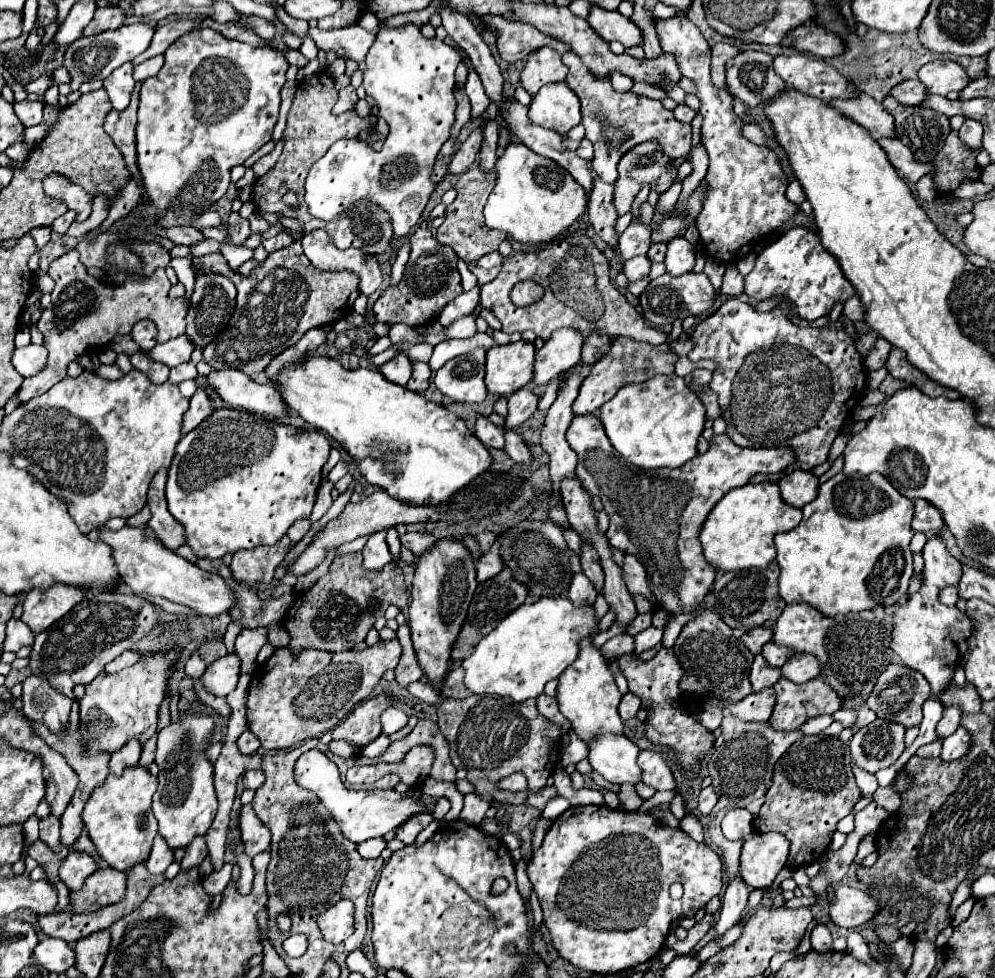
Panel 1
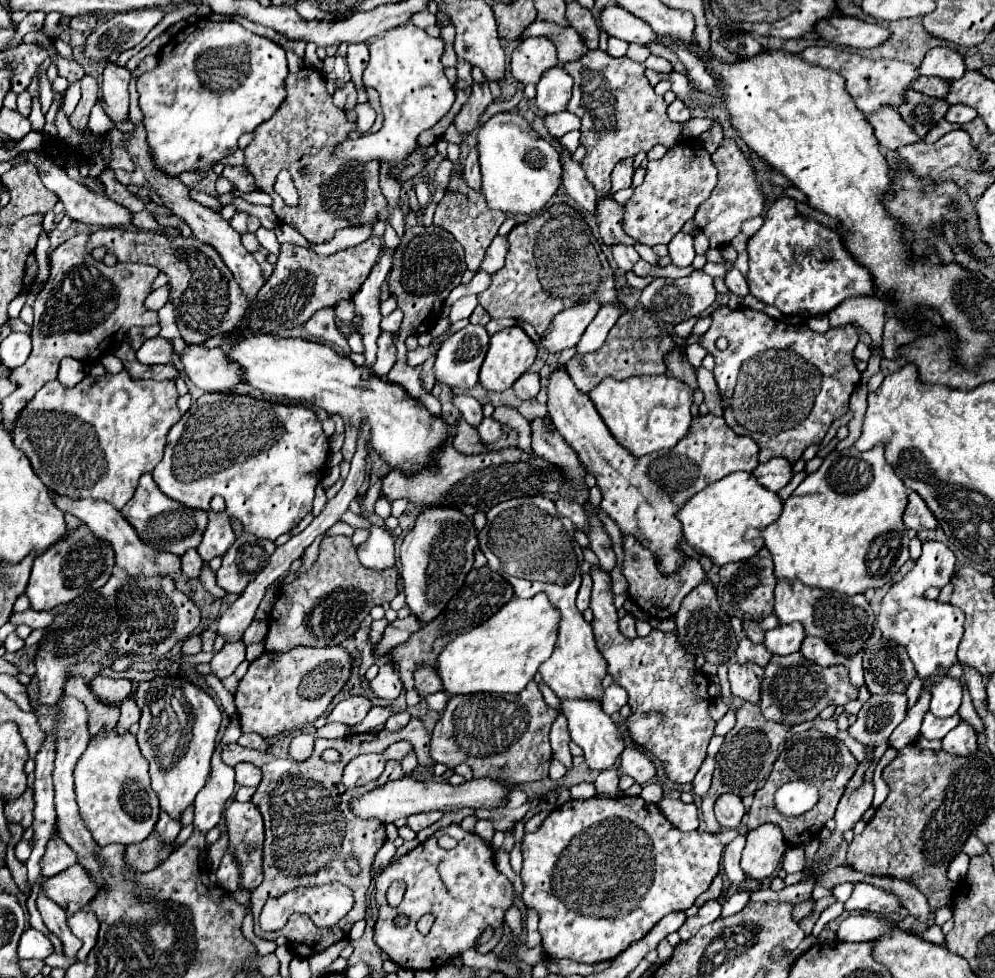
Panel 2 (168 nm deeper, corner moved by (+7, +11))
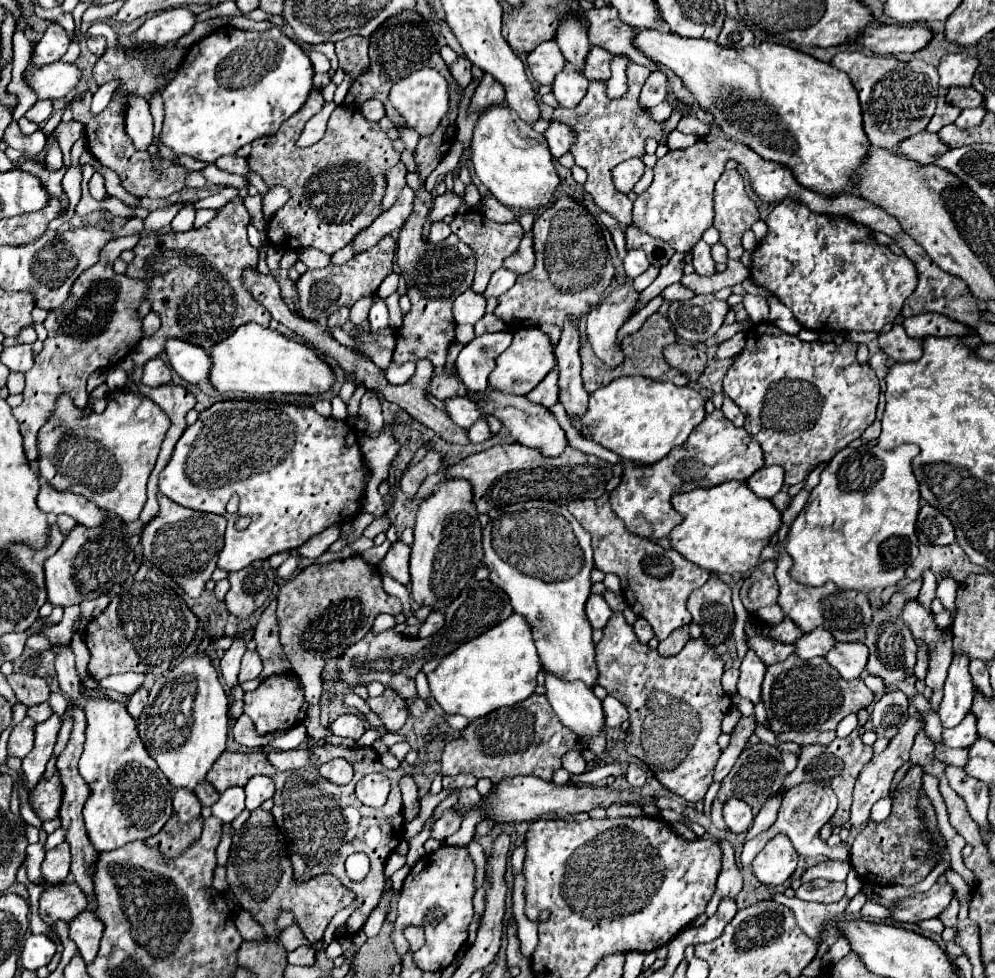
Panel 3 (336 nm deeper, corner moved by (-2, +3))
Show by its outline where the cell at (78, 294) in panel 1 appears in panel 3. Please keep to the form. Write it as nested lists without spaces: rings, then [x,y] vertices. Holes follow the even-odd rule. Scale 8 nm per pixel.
[[[141,234],[111,240],[103,248],[99,262],[91,266],[87,272],[83,272],[83,276],[79,276],[63,308],[49,312],[45,320],[49,336],[43,342],[43,350],[35,356],[35,366],[25,374],[27,388],[23,390],[23,404],[13,408],[13,416],[21,424],[23,448],[29,462],[35,462],[39,458],[37,434],[41,426],[51,418],[57,398],[61,394],[67,394],[71,396],[77,408],[85,408],[89,398],[85,390],[87,378],[95,370],[119,364],[131,352],[131,348],[143,338],[137,308],[143,302],[147,288],[145,284],[141,284],[141,280],[131,280],[127,276],[113,272],[115,258],[119,258],[123,250],[135,248],[139,238]]]

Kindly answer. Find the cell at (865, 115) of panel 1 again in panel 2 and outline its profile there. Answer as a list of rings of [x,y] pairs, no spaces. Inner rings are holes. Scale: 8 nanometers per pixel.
[[[882,106],[882,108],[878,108],[876,112],[872,112],[866,118],[872,124],[874,134],[876,134],[882,148],[896,150],[896,148],[900,148],[904,144],[912,144],[912,142],[920,140],[918,136],[914,136],[912,128],[902,122],[896,108]]]

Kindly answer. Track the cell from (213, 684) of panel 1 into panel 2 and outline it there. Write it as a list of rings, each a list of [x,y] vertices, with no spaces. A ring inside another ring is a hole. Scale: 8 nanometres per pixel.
[[[228,642],[224,644],[224,648],[220,652],[214,654],[212,662],[210,662],[210,668],[212,668],[212,674],[220,680],[224,680],[226,676],[234,674],[236,666],[244,660],[244,642]]]

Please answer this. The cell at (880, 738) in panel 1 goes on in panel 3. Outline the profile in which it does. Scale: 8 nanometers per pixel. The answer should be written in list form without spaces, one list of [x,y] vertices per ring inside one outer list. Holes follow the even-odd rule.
[[[885,692],[879,702],[875,702],[871,712],[873,730],[879,736],[893,738],[895,732],[907,720],[907,696],[903,692]]]

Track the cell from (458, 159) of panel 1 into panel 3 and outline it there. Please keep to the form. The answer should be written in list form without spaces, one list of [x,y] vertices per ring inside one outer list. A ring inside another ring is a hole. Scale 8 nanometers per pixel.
[[[485,72],[481,78],[481,84],[473,94],[471,110],[483,112],[483,108],[489,108],[491,104],[503,104],[503,102],[505,102],[505,88],[491,74]]]

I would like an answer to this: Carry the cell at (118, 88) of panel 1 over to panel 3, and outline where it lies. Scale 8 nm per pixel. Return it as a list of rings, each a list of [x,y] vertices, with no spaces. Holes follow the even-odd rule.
[[[129,98],[125,112],[125,128],[137,150],[147,150],[153,142],[153,118],[149,104],[143,98]]]

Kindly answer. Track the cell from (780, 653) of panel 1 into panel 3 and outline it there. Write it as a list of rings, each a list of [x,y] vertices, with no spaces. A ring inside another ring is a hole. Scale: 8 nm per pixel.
[[[815,628],[813,632],[805,634],[803,640],[795,642],[795,648],[797,648],[795,652],[803,660],[809,660],[809,658],[815,658],[815,656],[825,656],[831,648],[835,648],[835,644],[837,642],[827,628]]]

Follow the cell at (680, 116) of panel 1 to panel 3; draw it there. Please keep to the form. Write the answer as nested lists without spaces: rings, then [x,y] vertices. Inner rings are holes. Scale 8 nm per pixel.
[[[683,116],[683,118],[679,120],[677,130],[683,132],[683,134],[695,134],[695,136],[703,138],[703,136],[709,134],[711,126],[709,126],[709,124],[703,124],[701,120],[697,120],[697,118],[693,118],[693,116]]]

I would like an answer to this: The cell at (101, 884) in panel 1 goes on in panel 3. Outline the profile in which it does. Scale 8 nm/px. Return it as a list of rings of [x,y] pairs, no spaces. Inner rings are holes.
[[[75,882],[47,886],[39,898],[39,916],[47,924],[55,924],[57,920],[69,922],[83,910],[87,910],[87,898],[83,898],[83,892]]]

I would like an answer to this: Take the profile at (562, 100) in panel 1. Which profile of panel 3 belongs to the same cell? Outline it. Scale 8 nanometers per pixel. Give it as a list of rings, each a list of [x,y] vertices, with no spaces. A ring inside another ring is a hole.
[[[565,66],[553,82],[553,94],[563,108],[575,108],[587,94],[589,80],[573,66]]]

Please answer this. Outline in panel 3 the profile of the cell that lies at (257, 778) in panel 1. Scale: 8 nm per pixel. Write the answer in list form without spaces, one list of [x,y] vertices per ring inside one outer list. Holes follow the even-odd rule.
[[[253,776],[247,786],[245,786],[245,792],[247,792],[247,808],[249,810],[255,810],[259,808],[265,800],[273,798],[275,794],[275,784],[269,776]]]

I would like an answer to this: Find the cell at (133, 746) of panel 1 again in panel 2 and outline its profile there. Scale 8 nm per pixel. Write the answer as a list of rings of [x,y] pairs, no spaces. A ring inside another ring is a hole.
[[[130,698],[130,700],[126,700],[126,704],[122,704],[120,706],[120,720],[118,720],[118,724],[116,724],[116,732],[122,736],[122,734],[126,734],[128,730],[130,730],[130,726],[134,724],[134,722],[138,722],[140,720],[140,710],[138,710],[138,706],[136,706],[136,702]]]

